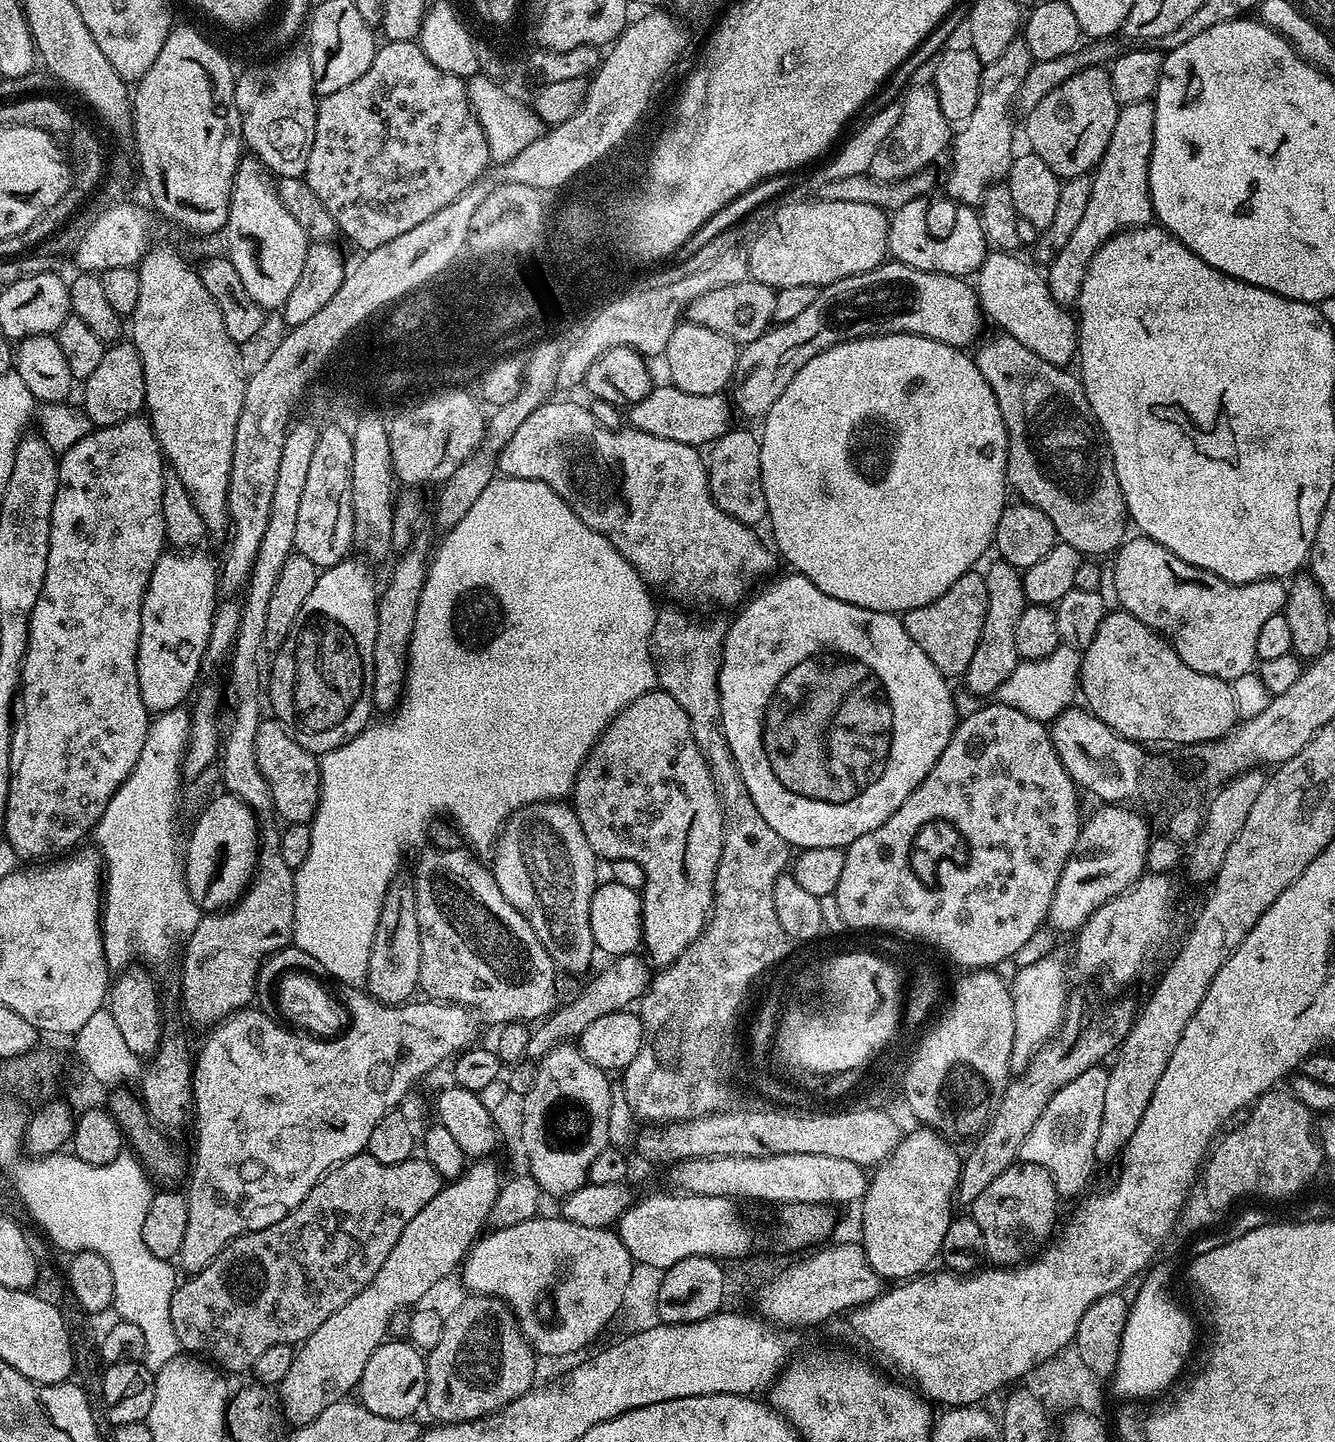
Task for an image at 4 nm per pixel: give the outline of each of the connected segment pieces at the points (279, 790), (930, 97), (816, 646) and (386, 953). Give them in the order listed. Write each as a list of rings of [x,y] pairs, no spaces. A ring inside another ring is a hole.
[[[275,718],[261,719],[258,734],[254,734],[254,754],[258,754],[258,770],[262,770],[262,778],[270,786],[275,815],[285,825],[311,825],[320,801],[319,759],[306,751]]]
[[[931,83],[914,85],[905,94],[904,101],[899,101],[898,107],[898,122],[894,122],[888,131],[874,154],[874,162],[868,167],[868,172],[876,180],[904,180],[915,172],[925,171],[943,152],[945,155],[954,136],[948,119],[942,114],[942,106],[938,106],[938,94]]]
[[[799,574],[787,575],[758,593],[752,601],[749,599],[739,609],[740,617],[724,632],[724,657],[720,660],[720,727],[738,762],[742,779],[746,781],[746,790],[750,790],[750,798],[754,798],[754,806],[758,806],[762,818],[766,818],[774,830],[778,830],[788,845],[796,847],[797,844],[800,850],[845,849],[862,838],[862,834],[878,830],[878,826],[882,826],[882,822],[886,822],[886,818],[890,818],[890,814],[894,814],[894,810],[898,810],[898,806],[910,798],[926,774],[934,770],[934,762],[938,762],[956,729],[956,704],[948,689],[949,677],[943,676],[938,666],[926,658],[918,642],[906,634],[906,626],[899,615],[875,612],[850,602],[842,602],[838,598],[830,598],[830,594],[822,594],[822,590],[818,590],[810,578]]]
[[[394,882],[380,911],[380,921],[368,959],[366,991],[373,1000],[382,1004],[399,1006],[411,1001],[420,988],[420,963],[422,962],[422,942],[416,909],[416,889],[411,883]]]

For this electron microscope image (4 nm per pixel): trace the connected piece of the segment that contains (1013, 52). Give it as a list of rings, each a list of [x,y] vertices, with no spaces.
[[[1017,38],[1010,42],[1010,46],[1006,46],[1002,58],[984,65],[978,106],[974,106],[974,114],[970,114],[970,118],[964,121],[950,144],[952,165],[948,168],[948,181],[944,188],[957,200],[957,205],[979,205],[989,188],[1007,177],[1008,168],[1014,159],[1012,108],[1014,112],[1020,87],[1022,82],[1026,82],[1026,74],[1030,74],[1033,63],[1030,50],[1024,45],[1023,39]]]

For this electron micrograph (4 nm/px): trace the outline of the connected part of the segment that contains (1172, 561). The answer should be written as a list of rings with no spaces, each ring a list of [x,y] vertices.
[[[1136,534],[1133,540],[1132,537],[1125,539],[1114,559],[1116,565],[1112,568],[1112,584],[1116,587],[1117,598],[1120,599],[1119,607],[1159,632],[1171,644],[1178,658],[1182,658],[1182,662],[1190,666],[1190,670],[1210,674],[1219,680],[1231,682],[1242,674],[1253,671],[1257,663],[1258,633],[1269,618],[1283,613],[1284,603],[1288,601],[1287,587],[1280,580],[1231,584],[1218,578],[1218,574],[1210,574],[1198,566],[1190,566],[1190,562],[1182,562],[1178,554],[1166,550],[1166,546],[1143,534]]]

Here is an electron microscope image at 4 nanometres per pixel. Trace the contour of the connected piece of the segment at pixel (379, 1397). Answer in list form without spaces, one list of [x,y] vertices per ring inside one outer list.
[[[385,1339],[370,1354],[370,1362],[366,1362],[366,1370],[362,1370],[358,1385],[358,1400],[366,1410],[370,1410],[370,1414],[406,1420],[415,1417],[416,1411],[421,1411],[426,1394],[428,1361],[425,1353],[418,1351],[407,1339],[392,1339]]]

